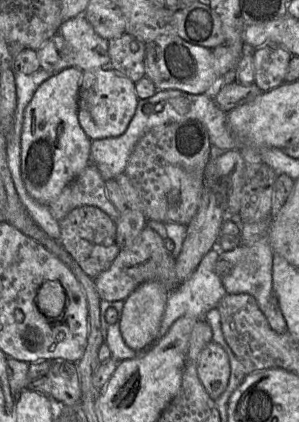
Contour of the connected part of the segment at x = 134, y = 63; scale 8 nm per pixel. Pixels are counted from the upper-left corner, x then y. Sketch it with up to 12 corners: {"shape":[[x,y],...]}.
{"shape":[[125,32],[108,41],[112,69],[145,76],[145,42]]}

